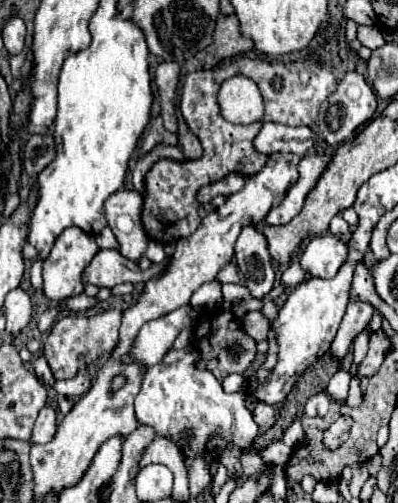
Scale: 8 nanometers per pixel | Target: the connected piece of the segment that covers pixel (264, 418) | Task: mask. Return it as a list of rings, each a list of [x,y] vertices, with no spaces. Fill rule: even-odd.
[[[257,402],[255,410],[253,410],[253,418],[261,430],[267,430],[275,424],[275,410],[273,410],[273,406],[269,406],[265,402]]]

